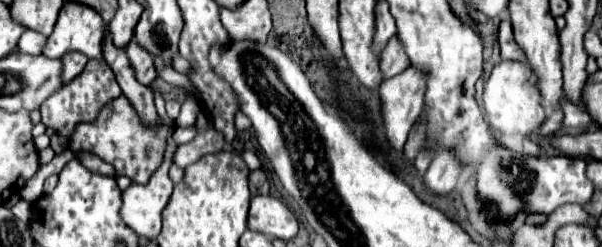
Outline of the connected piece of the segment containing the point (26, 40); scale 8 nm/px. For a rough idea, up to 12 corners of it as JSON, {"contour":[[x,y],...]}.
{"contour":[[27,29],[17,49],[27,55],[39,55],[45,35]]}

